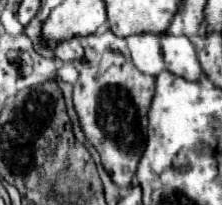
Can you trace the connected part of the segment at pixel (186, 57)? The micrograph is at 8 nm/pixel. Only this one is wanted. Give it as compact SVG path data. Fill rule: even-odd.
M163 35L159 39L159 45L163 51L167 71L171 71L173 75L179 75L183 79L189 79L189 81L195 81L203 75L201 65L195 55L195 47L191 45L191 41L185 35L181 35L181 37Z

